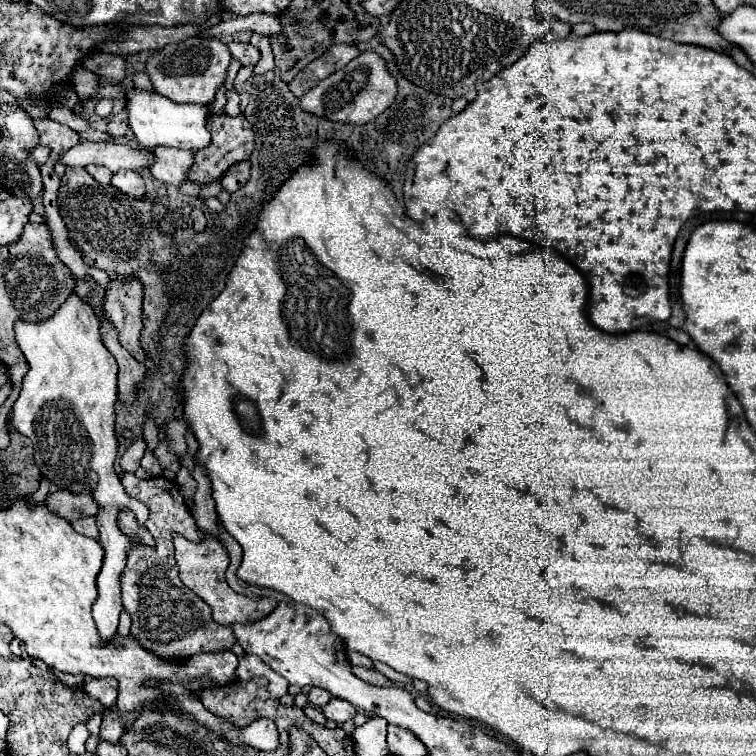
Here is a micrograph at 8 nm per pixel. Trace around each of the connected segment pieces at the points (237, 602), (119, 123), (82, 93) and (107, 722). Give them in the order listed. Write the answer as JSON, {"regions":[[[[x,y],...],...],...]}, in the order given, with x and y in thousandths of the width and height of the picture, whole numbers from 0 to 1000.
{"regions":[[[[231,706],[229,717],[231,717],[231,741],[237,749],[242,772],[247,778],[253,778],[269,796],[276,799],[282,820],[295,828],[324,825],[329,820],[327,810],[324,810],[327,791],[313,786],[311,780],[306,780],[303,772],[298,770],[298,754],[303,749],[303,735],[300,735],[298,722],[287,712],[279,712],[279,709],[271,709],[266,717],[258,720],[258,717],[250,717],[242,709]]],[[[157,148],[152,153],[147,153],[147,159],[142,161],[142,175],[149,180],[149,183],[157,183],[157,180],[165,180],[171,164],[168,164],[168,148]]],[[[102,87],[97,93],[97,111],[102,116],[102,124],[107,132],[120,130],[128,122],[128,101],[118,93],[112,93],[110,87]]],[[[136,939],[136,958],[134,958],[134,968],[131,968],[134,979],[155,984],[163,971],[163,963],[165,963],[165,958],[155,939]]]]}

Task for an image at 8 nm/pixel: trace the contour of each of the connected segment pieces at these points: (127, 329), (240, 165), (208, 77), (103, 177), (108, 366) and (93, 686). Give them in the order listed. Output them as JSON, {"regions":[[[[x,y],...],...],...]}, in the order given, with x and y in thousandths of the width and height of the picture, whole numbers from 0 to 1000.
{"regions":[[[[173,365],[173,368],[144,368],[144,373],[147,373],[147,378],[142,378],[142,389],[139,389],[139,415],[155,431],[157,452],[184,479],[192,479],[194,471],[192,471],[192,466],[187,463],[187,455],[184,455],[184,444],[187,444],[187,437],[189,437],[189,407],[187,407],[187,399],[189,399],[189,376],[184,373],[181,365]]],[[[313,214],[311,220],[306,220],[306,225],[300,225],[300,230],[295,233],[292,246],[300,251],[300,254],[313,254],[329,235],[329,214]]],[[[253,48],[234,58],[221,58],[202,69],[194,79],[192,93],[200,103],[202,119],[229,135],[261,135],[261,138],[279,138],[287,116],[295,111],[300,87],[306,82],[306,69],[300,66],[298,56],[279,50],[279,48]]],[[[118,217],[115,220],[115,228],[126,235],[126,238],[131,238],[134,243],[144,243],[147,241],[147,225],[142,225],[142,222],[136,222],[136,220],[128,220],[128,217]]],[[[104,392],[89,394],[89,399],[60,426],[41,429],[41,426],[20,426],[20,442],[28,466],[33,468],[38,479],[38,492],[30,500],[28,521],[17,537],[17,548],[12,553],[12,561],[36,577],[44,585],[46,593],[46,614],[52,616],[57,632],[62,632],[67,640],[78,643],[81,648],[94,648],[97,653],[120,653],[131,669],[131,680],[126,683],[128,698],[131,698],[131,717],[139,728],[136,738],[136,754],[128,765],[131,791],[123,799],[123,820],[128,825],[131,841],[139,847],[147,847],[155,836],[157,825],[157,810],[163,804],[160,786],[157,786],[157,762],[165,751],[168,733],[173,722],[181,722],[176,712],[168,712],[163,701],[157,701],[157,677],[165,672],[173,675],[184,693],[192,693],[194,688],[194,669],[184,661],[165,653],[160,635],[152,624],[152,606],[157,601],[157,582],[152,571],[152,534],[155,534],[155,479],[147,471],[147,466],[136,458],[131,444],[131,423],[123,413],[123,407]]],[[[136,897],[136,899],[115,899],[110,907],[104,907],[107,918],[115,918],[118,923],[131,926],[139,937],[149,937],[155,926],[155,899],[152,897]]]]}

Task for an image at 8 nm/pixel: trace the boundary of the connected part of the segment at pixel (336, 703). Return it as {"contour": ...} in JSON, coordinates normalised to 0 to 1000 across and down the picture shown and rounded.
{"contour":[[[438,923],[438,926],[427,934],[427,944],[430,944],[435,952],[440,952],[440,955],[454,958],[454,955],[464,952],[464,950],[472,944],[472,939],[470,939],[470,934],[462,931],[459,926]]]}

